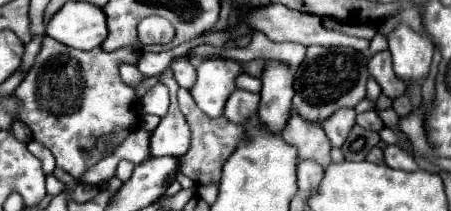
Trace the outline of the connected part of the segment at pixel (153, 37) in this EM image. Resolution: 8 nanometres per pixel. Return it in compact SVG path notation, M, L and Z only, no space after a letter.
M159 16L145 18L137 28L137 42L141 48L147 44L161 44L161 40L171 40L171 38L173 38L173 26Z

